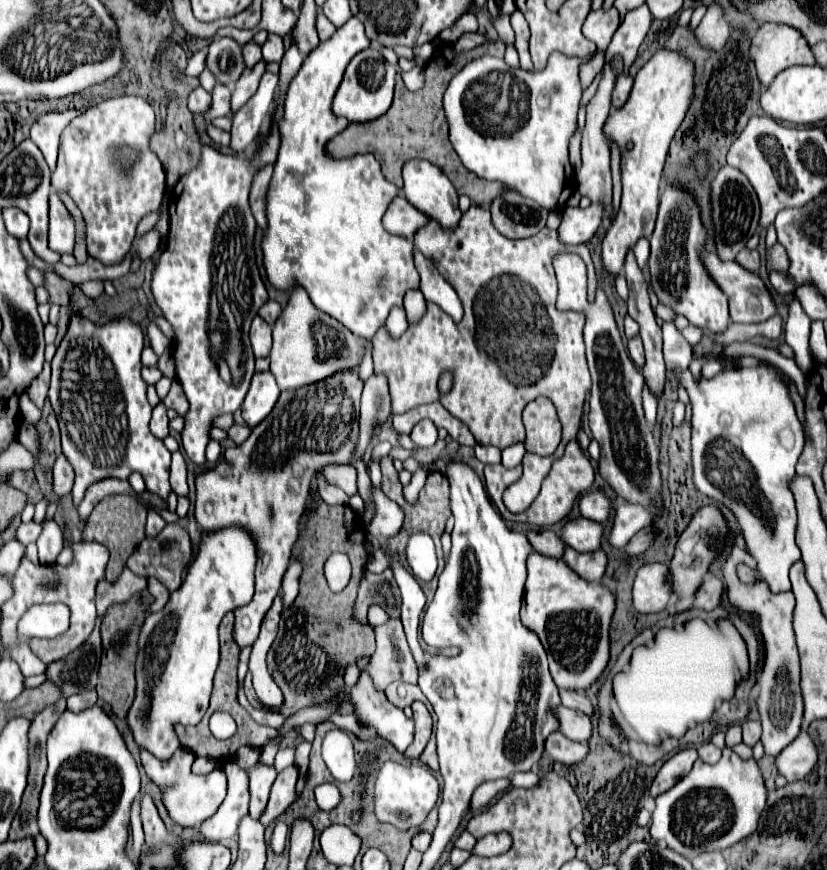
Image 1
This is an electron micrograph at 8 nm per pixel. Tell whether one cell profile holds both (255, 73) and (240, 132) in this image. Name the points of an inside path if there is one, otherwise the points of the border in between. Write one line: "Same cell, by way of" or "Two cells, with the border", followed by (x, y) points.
Two cells, with the border (233, 113), (238, 112), (256, 94), (260, 80), (267, 72)

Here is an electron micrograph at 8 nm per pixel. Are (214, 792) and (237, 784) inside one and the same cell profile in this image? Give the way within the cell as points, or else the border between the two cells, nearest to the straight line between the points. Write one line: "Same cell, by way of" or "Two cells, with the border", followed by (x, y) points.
Two cells, with the border (197, 828), (216, 813), (216, 810), (218, 810), (226, 797), (227, 778), (222, 766)

